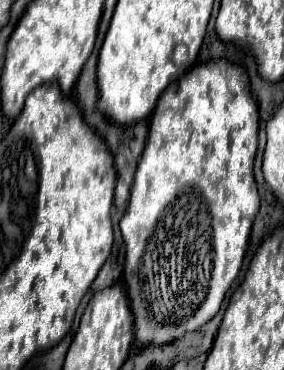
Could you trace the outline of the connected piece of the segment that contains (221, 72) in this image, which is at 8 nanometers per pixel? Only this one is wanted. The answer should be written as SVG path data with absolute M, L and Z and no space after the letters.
M210 60L206 64L194 66L192 70L182 74L182 78L178 78L176 82L166 86L166 90L162 92L162 96L158 100L158 110L154 110L154 114L152 114L146 148L144 148L142 158L138 162L136 178L134 178L132 192L130 192L130 204L128 204L124 218L120 220L120 228L122 228L122 236L124 236L124 244L126 244L124 282L126 282L126 290L128 290L128 298L130 298L130 308L134 314L134 334L136 334L138 346L142 346L142 348L152 346L152 344L166 346L166 344L174 342L176 338L180 338L182 334L198 330L202 324L206 324L210 318L214 318L214 314L220 310L220 304L222 304L228 288L232 286L234 278L238 276L238 272L242 268L244 252L246 252L250 230L252 230L252 220L260 208L260 196L258 196L254 174L252 174L256 142L258 142L258 106L256 106L256 100L248 88L248 78L240 66L228 64L226 60Z

